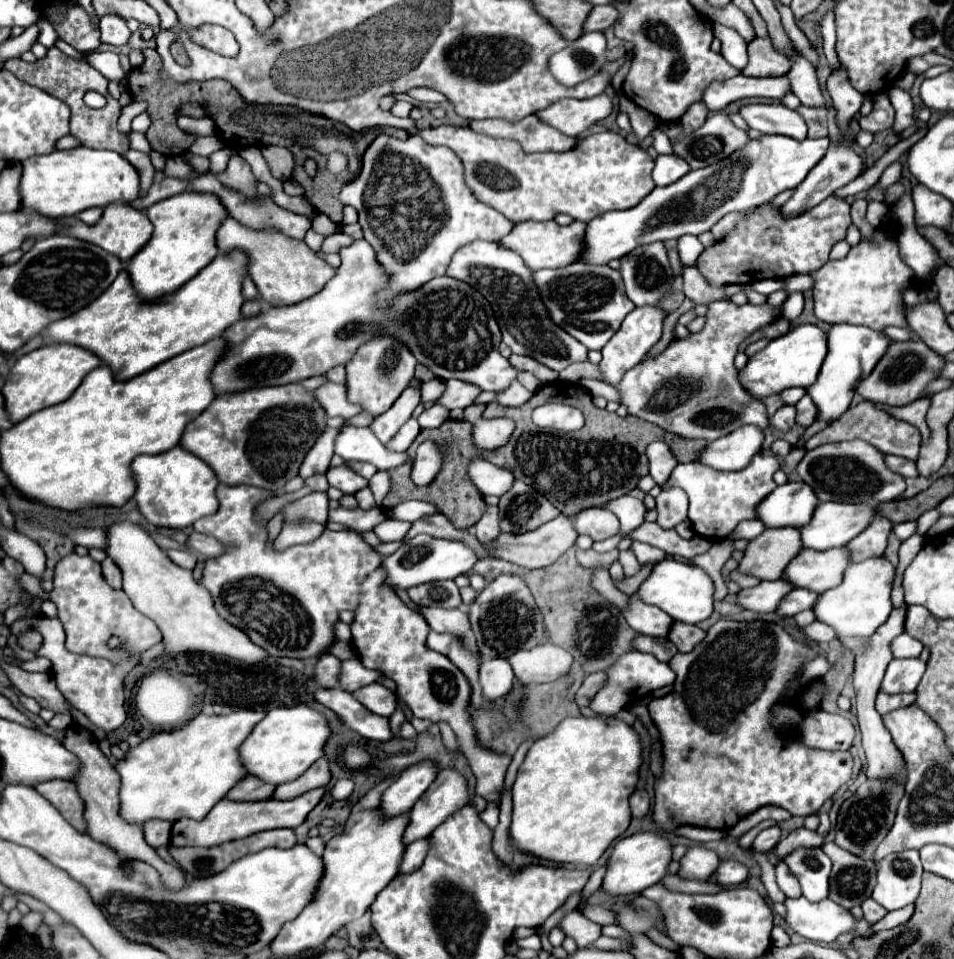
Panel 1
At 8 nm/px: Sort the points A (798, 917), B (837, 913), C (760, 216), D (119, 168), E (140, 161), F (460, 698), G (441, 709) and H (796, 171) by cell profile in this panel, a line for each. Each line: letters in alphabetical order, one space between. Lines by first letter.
A B
C
D
E
F G
H

